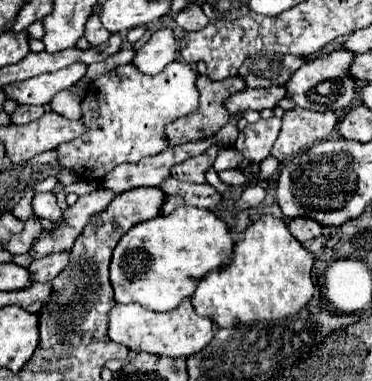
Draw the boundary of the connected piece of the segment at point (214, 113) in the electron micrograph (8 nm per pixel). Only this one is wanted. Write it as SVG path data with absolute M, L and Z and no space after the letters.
M206 74L198 78L196 82L198 86L198 92L200 92L200 106L198 106L198 112L192 112L190 116L184 116L182 120L176 120L174 124L170 124L166 128L166 136L170 136L170 146L176 146L176 144L184 144L184 142L192 142L192 140L202 140L202 138L208 138L212 136L214 132L218 132L228 120L230 120L230 112L224 108L224 102L234 94L234 92L240 92L246 88L246 82L242 76L232 76L232 78L226 78L226 80L212 80L208 78Z

